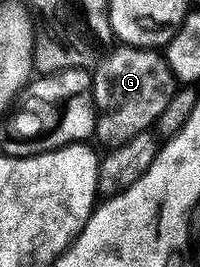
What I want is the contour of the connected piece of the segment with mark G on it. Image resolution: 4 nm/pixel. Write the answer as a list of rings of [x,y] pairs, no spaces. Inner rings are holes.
[[[115,46],[109,54],[98,60],[92,71],[92,78],[96,112],[93,138],[99,139],[106,149],[124,145],[124,141],[132,141],[132,137],[150,131],[154,122],[160,117],[160,113],[164,113],[168,101],[172,101],[176,90],[176,80],[172,69],[166,63],[165,54],[148,47]]]

